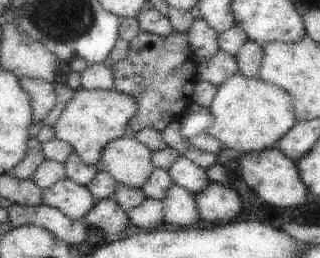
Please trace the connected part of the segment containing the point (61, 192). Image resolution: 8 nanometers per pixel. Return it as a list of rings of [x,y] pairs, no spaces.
[[[67,177],[42,190],[45,205],[59,209],[74,221],[82,216],[98,201],[87,186],[81,186]]]

